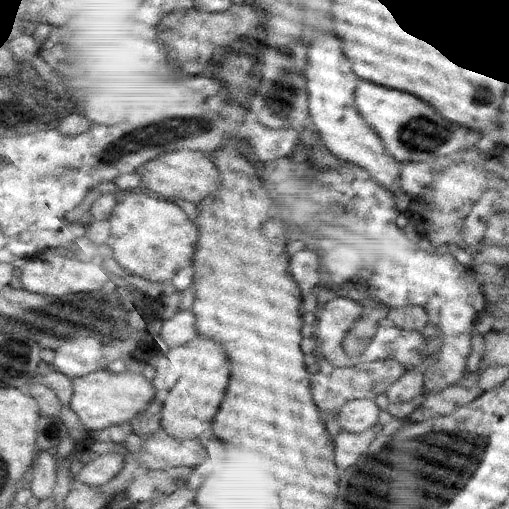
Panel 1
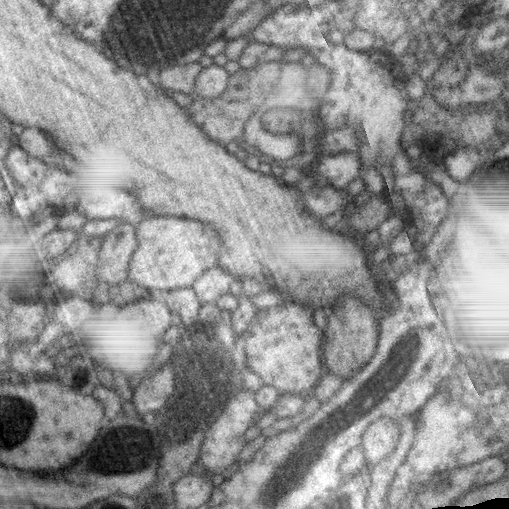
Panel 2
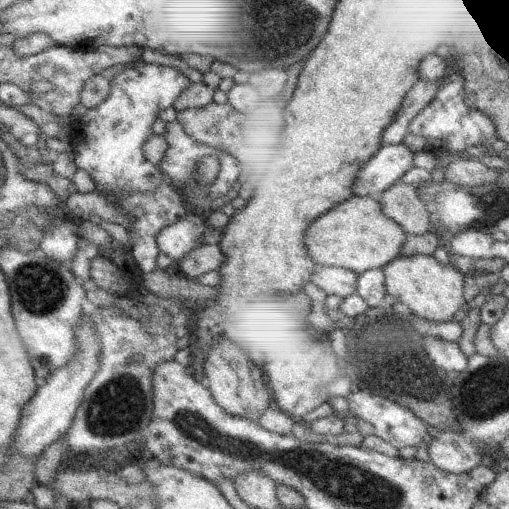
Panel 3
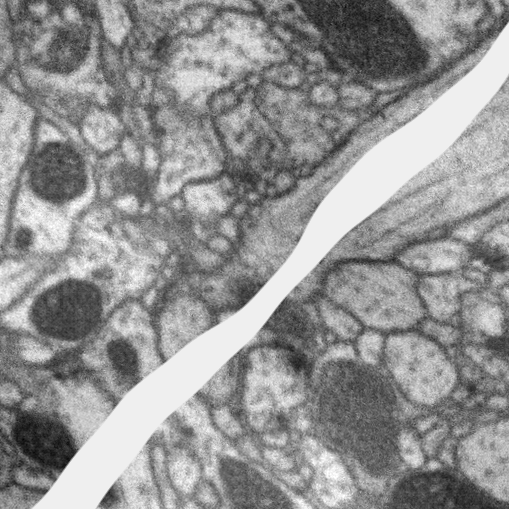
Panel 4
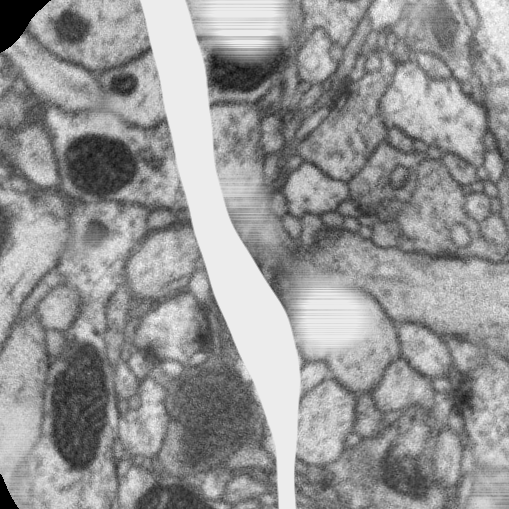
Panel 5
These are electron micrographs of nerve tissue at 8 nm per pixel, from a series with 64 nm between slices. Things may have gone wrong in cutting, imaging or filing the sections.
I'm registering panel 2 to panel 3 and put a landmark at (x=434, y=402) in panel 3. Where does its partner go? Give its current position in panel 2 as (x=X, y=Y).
(x=182, y=437)

